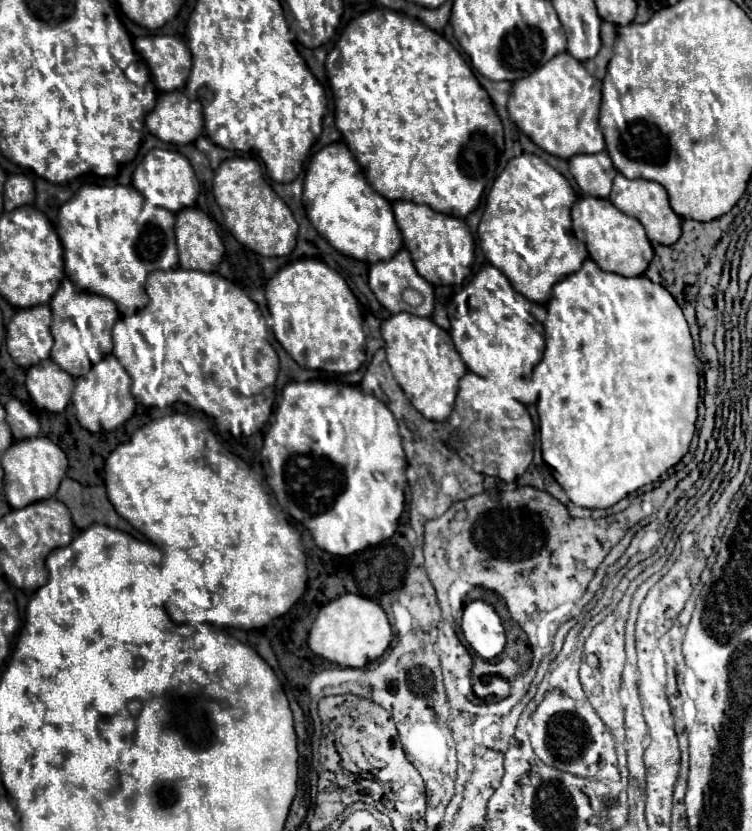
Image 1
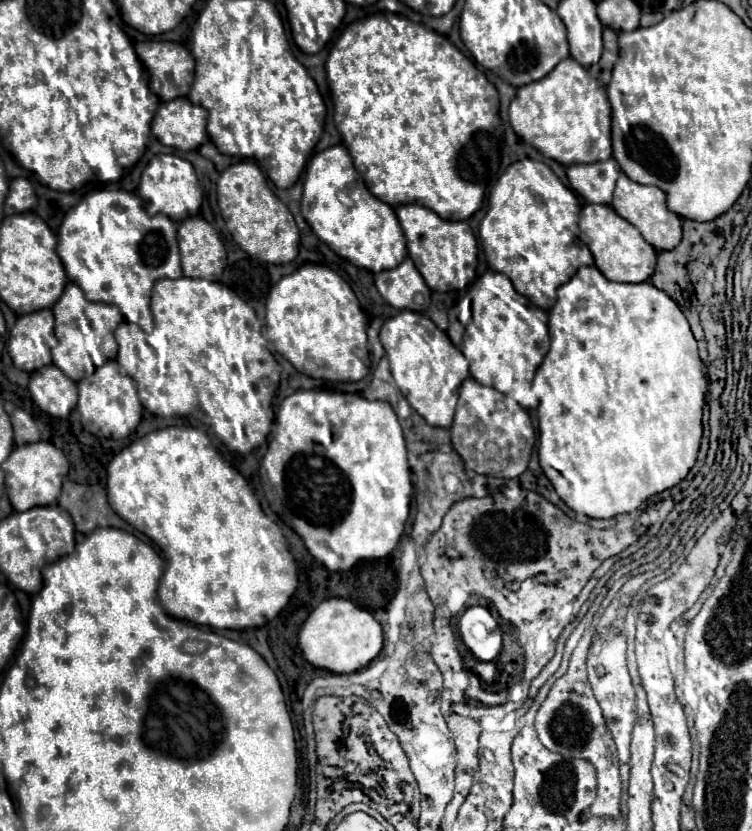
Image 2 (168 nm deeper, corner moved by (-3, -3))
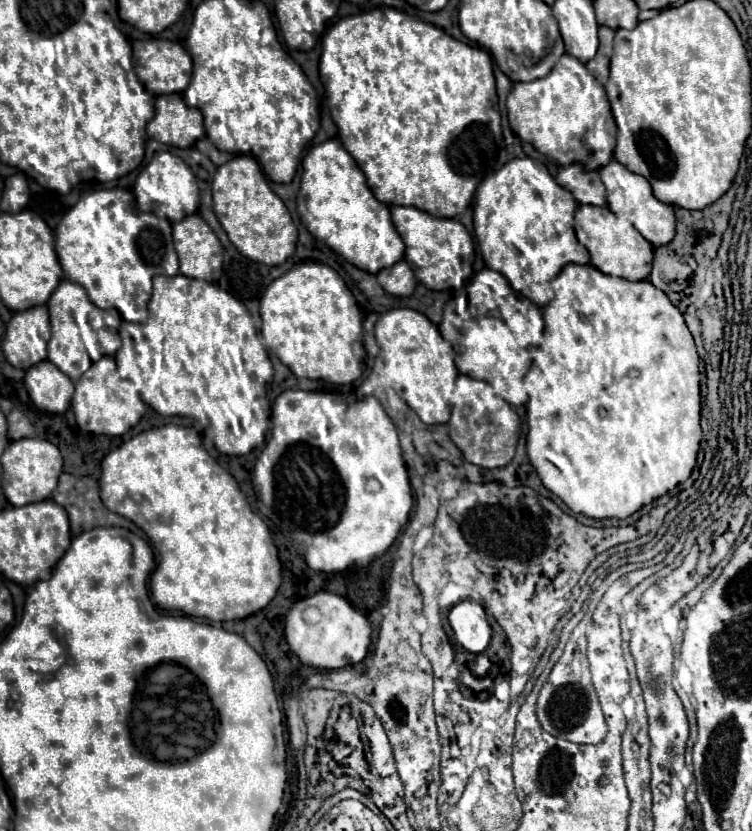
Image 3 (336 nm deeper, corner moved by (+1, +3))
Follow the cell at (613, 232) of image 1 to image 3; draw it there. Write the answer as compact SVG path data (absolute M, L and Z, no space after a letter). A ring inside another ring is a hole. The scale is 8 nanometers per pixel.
M580 205L574 215L574 229L580 244L590 253L590 263L606 275L622 277L628 281L642 281L652 269L654 247L636 231L636 227L616 217L606 205Z

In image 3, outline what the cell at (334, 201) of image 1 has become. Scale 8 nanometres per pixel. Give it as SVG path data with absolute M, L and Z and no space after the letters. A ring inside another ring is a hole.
M338 139L312 147L302 159L302 183L296 197L306 229L362 271L378 273L404 257L404 241L392 225L388 205L380 203L366 185L362 169Z

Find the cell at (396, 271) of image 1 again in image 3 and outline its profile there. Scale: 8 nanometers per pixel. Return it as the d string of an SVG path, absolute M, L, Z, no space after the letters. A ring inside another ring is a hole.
M402 259L396 265L378 271L378 283L384 291L400 297L410 297L416 289L416 277L410 269L410 265Z

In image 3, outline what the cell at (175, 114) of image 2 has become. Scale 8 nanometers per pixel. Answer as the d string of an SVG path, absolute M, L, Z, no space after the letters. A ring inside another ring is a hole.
M180 93L156 97L154 108L154 119L146 127L148 137L180 149L192 147L204 137L200 109L186 105Z

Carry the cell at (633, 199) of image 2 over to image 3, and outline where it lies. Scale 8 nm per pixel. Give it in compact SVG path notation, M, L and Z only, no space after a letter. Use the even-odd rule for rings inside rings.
M612 159L606 167L600 169L600 179L606 187L608 193L608 207L612 209L612 213L616 215L624 215L640 233L646 241L650 241L654 247L658 245L666 245L672 241L674 237L674 209L666 203L660 203L654 195L652 195L652 187L650 183L628 171L624 165L620 165L616 159Z

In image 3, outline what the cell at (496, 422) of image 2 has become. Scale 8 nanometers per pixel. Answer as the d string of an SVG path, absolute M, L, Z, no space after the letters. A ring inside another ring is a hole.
M460 375L456 379L456 389L452 403L452 417L448 421L448 433L454 445L462 451L468 463L484 469L506 467L516 453L516 443L520 439L520 417L518 413L494 393L486 381Z

